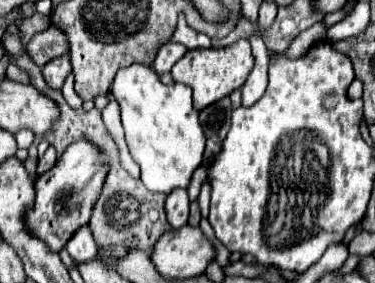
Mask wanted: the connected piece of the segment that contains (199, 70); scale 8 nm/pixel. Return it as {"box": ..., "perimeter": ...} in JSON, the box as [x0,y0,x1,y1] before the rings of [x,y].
{"box":[171,38,253,108],"perimeter":[[[241,38],[225,48],[207,48],[207,50],[187,50],[187,54],[173,66],[171,74],[175,82],[183,82],[193,88],[193,106],[205,108],[205,104],[213,104],[221,96],[229,96],[235,88],[241,88],[253,68],[253,54],[249,40]]]}

